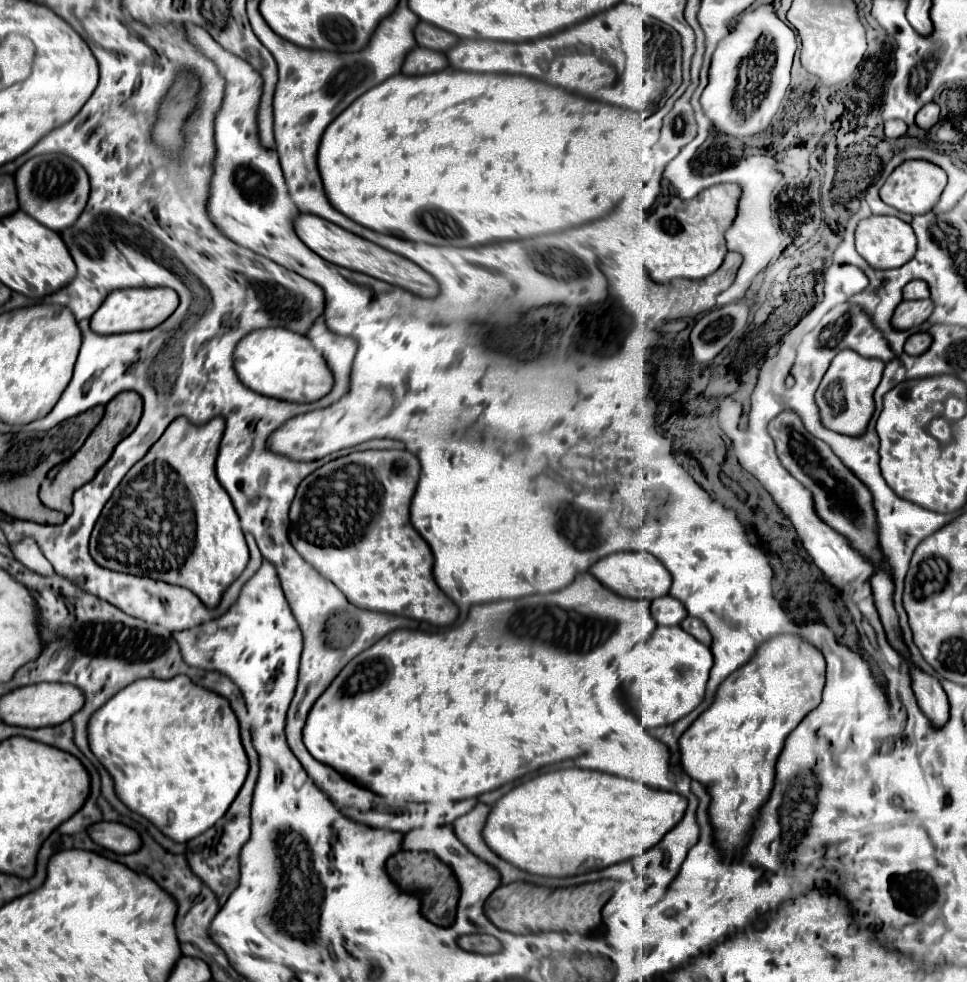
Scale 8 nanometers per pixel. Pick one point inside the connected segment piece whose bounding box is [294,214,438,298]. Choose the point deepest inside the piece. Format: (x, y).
(335, 244)

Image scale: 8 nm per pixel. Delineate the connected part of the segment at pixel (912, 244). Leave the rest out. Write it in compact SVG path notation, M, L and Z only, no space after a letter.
M870 216L862 220L856 228L856 250L872 268L900 268L908 260L912 260L916 252L916 236L912 232L912 226L896 216Z

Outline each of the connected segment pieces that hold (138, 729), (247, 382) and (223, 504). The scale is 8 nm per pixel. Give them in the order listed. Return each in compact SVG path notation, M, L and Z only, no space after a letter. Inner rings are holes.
M188 676L170 680L146 678L128 684L92 714L88 742L94 756L110 772L116 796L132 812L144 816L164 836L180 844L200 836L226 814L248 774L248 758L230 702L194 684ZM192 718L198 718L198 722L190 724Z
M284 328L248 332L234 350L234 370L246 388L292 402L314 402L318 396L326 396L334 384L330 368L312 342L306 336Z
M176 418L172 426L166 428L162 438L128 470L106 502L90 536L90 556L96 564L116 572L184 586L192 590L206 608L216 608L220 604L226 588L244 572L250 560L238 514L214 470L222 434L222 418L214 418L206 426L194 426L186 418Z

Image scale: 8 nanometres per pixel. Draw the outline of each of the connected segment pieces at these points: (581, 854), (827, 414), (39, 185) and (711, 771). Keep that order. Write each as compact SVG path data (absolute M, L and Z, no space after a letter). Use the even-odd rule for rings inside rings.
M566 768L540 774L504 794L490 808L482 838L496 856L510 862L512 866L518 866L524 872L536 876L564 878L588 870L602 870L612 864L640 856L644 850L656 846L664 838L664 834L682 820L686 806L686 798L674 792L654 790L634 780L596 770Z
M842 350L832 360L820 388L816 394L816 404L820 408L822 426L844 436L864 434L868 420L874 414L874 390L878 388L884 371L884 362L874 358L862 358L854 350ZM838 388L842 390L842 404L838 404Z
M44 154L30 158L26 164L18 168L14 178L20 210L24 210L28 216L32 216L34 220L48 226L54 232L70 228L88 202L90 182L86 170L76 160L62 154Z
M774 636L758 650L758 654L742 668L732 672L716 690L714 702L706 708L690 728L680 736L680 762L684 772L706 786L710 794L710 824L714 830L714 846L722 852L742 852L758 812L770 798L776 776L776 762L784 748L788 734L802 722L802 718L820 704L820 692L824 688L826 662L824 656L798 636Z

